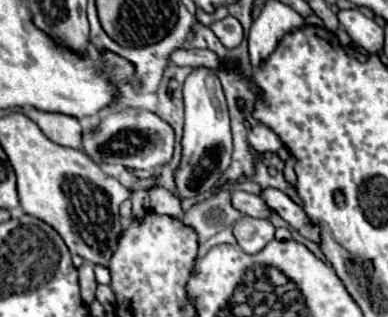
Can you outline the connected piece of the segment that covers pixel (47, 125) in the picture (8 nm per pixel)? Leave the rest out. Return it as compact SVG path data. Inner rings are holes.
M24 107L22 113L26 117L30 117L50 141L64 145L64 147L80 149L82 127L80 127L78 119L68 117L68 115L60 115L60 113L44 113L34 107Z

